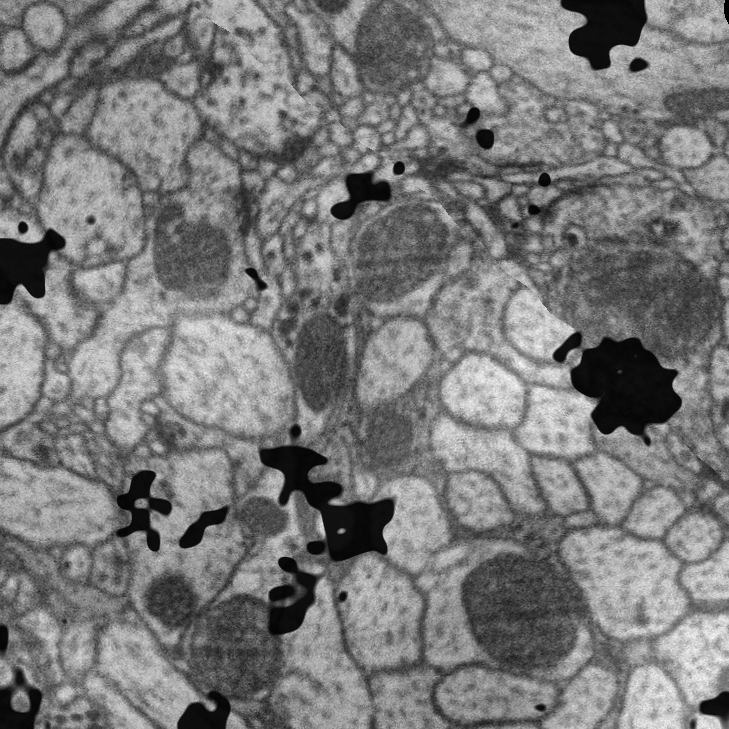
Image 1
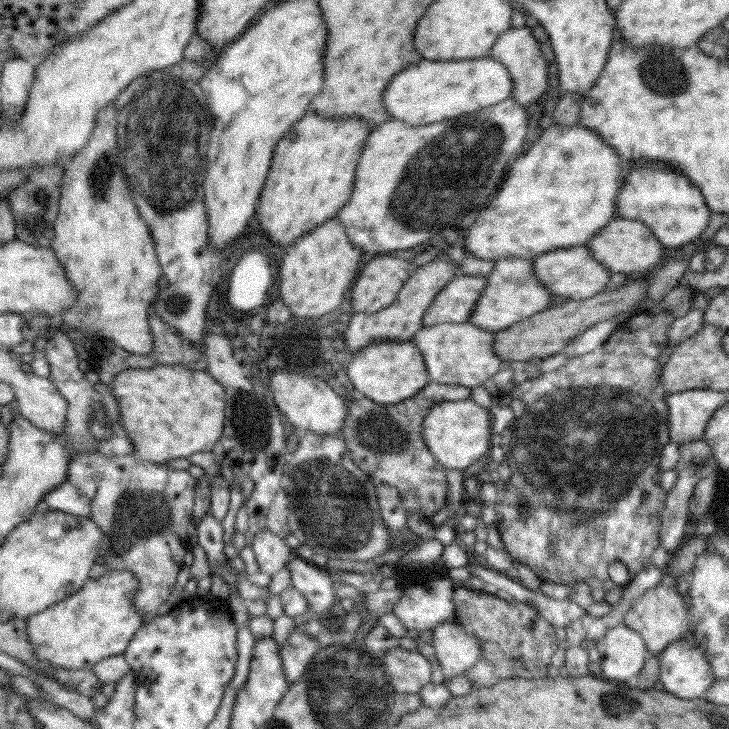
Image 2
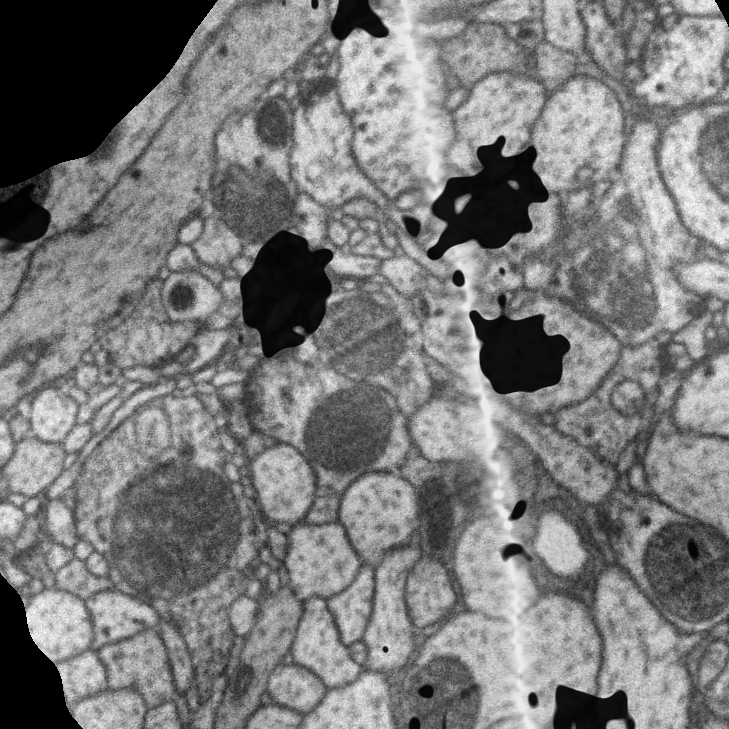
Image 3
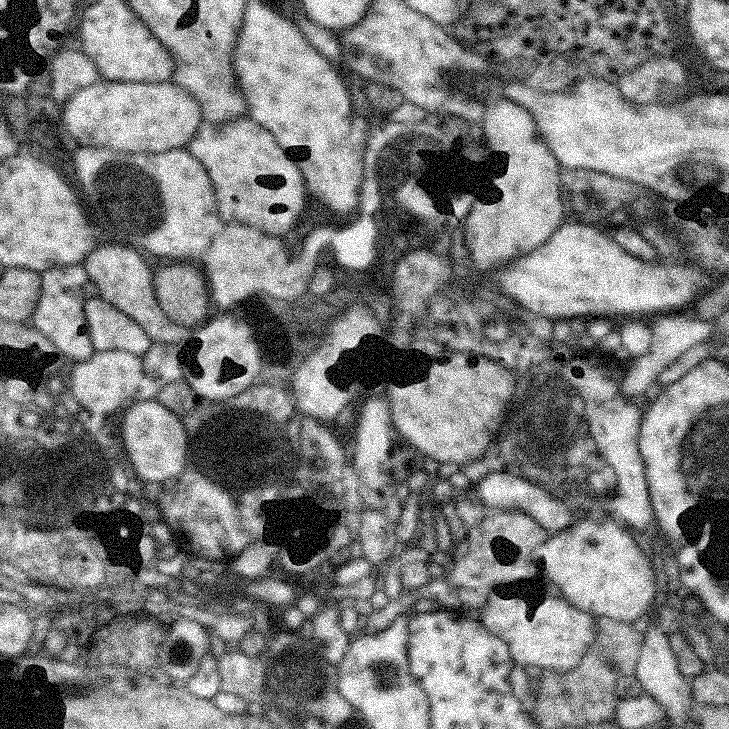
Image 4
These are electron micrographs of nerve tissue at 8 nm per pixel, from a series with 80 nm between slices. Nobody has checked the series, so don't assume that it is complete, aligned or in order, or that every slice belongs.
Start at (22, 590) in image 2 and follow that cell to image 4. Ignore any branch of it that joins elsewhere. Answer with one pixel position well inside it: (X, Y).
(599, 569)

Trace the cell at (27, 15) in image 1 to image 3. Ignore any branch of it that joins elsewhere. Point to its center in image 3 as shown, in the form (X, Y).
(565, 27)

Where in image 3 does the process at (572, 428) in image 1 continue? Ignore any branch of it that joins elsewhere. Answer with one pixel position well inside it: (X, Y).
(321, 559)

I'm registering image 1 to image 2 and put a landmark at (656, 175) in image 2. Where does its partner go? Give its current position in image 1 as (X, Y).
(724, 598)

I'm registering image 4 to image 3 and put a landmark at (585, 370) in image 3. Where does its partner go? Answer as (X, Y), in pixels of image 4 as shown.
(477, 377)

